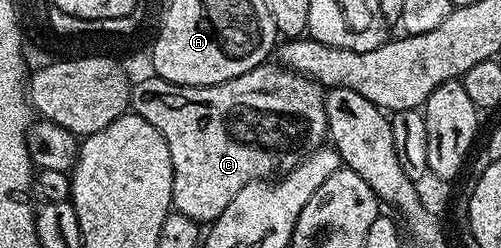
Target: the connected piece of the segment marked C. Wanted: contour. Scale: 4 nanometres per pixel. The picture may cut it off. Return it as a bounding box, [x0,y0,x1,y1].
[130,63,328,223]

